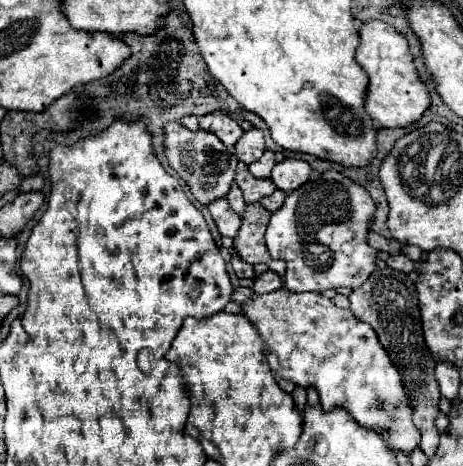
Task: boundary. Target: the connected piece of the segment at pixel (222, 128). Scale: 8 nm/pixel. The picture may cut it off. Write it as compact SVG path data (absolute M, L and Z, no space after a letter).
M214 110L206 116L202 116L200 118L200 128L208 130L208 132L214 132L226 146L234 146L240 140L240 136L244 134L240 124L236 120L232 120L222 110Z

